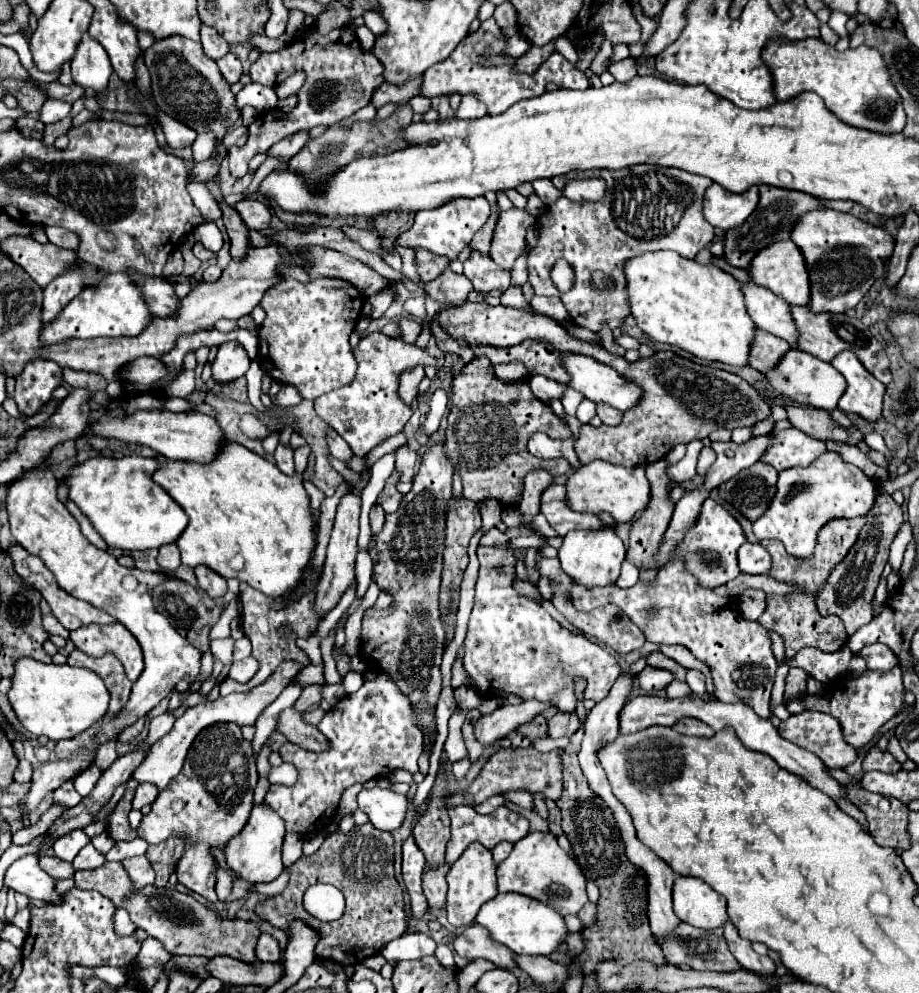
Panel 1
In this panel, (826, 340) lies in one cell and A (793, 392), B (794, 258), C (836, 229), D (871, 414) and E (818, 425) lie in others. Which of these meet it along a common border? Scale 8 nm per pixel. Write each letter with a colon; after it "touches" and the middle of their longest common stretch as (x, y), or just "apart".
A: touches (812, 355)
B: touches (799, 305)
C: touches (825, 311)
D: touches (862, 365)
E: apart

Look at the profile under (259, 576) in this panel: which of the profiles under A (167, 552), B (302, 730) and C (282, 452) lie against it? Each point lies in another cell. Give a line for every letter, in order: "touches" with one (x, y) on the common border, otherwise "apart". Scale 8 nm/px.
A: touches (179, 551)
B: apart
C: touches (282, 471)

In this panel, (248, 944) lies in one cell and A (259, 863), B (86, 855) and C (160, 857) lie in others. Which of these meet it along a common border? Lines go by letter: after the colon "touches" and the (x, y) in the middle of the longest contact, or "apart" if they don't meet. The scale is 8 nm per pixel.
A: apart
B: touches (90, 868)
C: touches (159, 885)

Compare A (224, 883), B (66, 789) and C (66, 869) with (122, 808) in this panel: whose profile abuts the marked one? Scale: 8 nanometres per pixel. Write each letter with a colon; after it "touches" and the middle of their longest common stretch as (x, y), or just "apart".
A: apart
B: apart
C: apart

